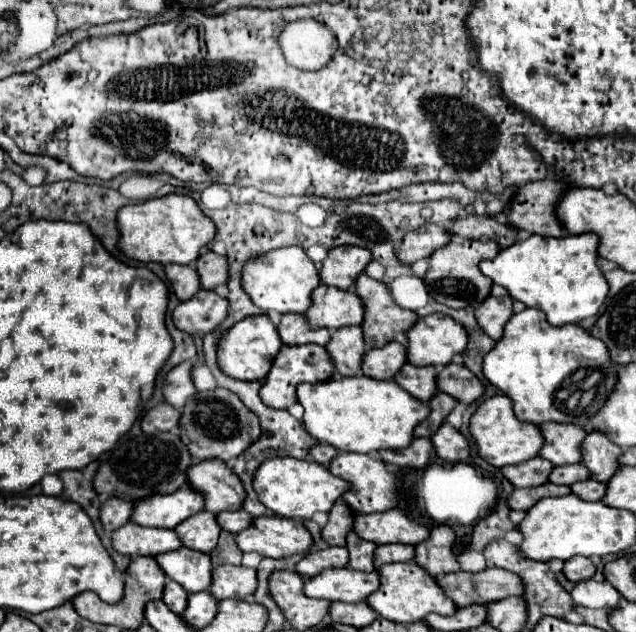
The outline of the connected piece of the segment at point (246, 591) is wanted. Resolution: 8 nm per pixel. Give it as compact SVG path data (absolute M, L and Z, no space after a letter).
M217 566L213 568L211 594L217 600L237 598L245 600L257 590L257 570L245 566Z

